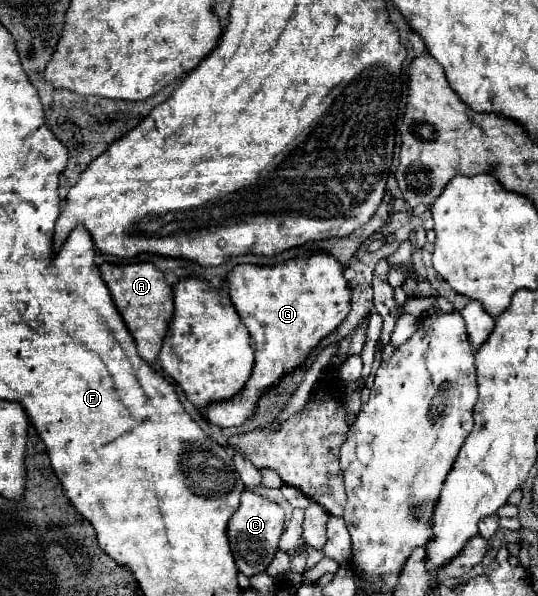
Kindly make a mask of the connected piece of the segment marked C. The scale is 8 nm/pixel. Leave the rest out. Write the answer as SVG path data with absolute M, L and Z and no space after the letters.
M242 491L240 507L232 515L228 525L228 539L240 573L244 573L246 577L264 573L278 551L278 541L282 531L284 531L284 509L262 495L256 495L252 491Z

